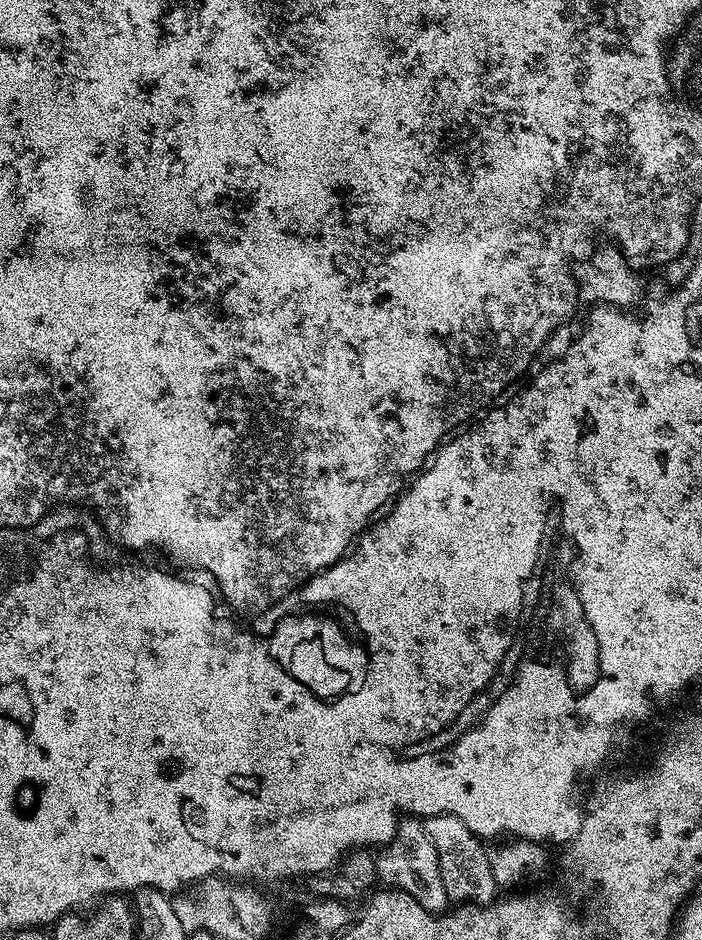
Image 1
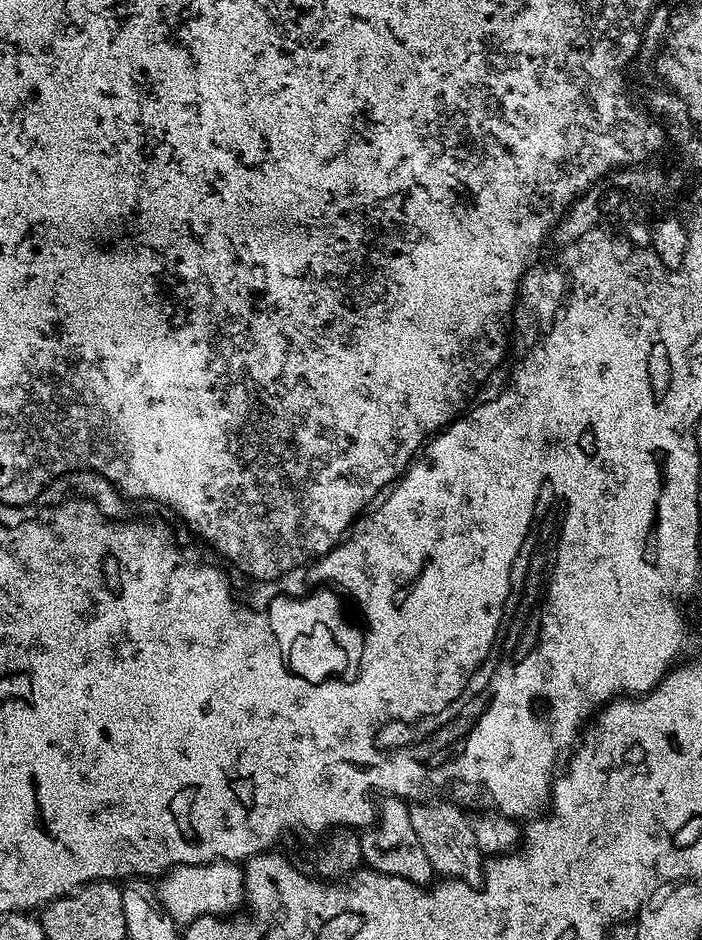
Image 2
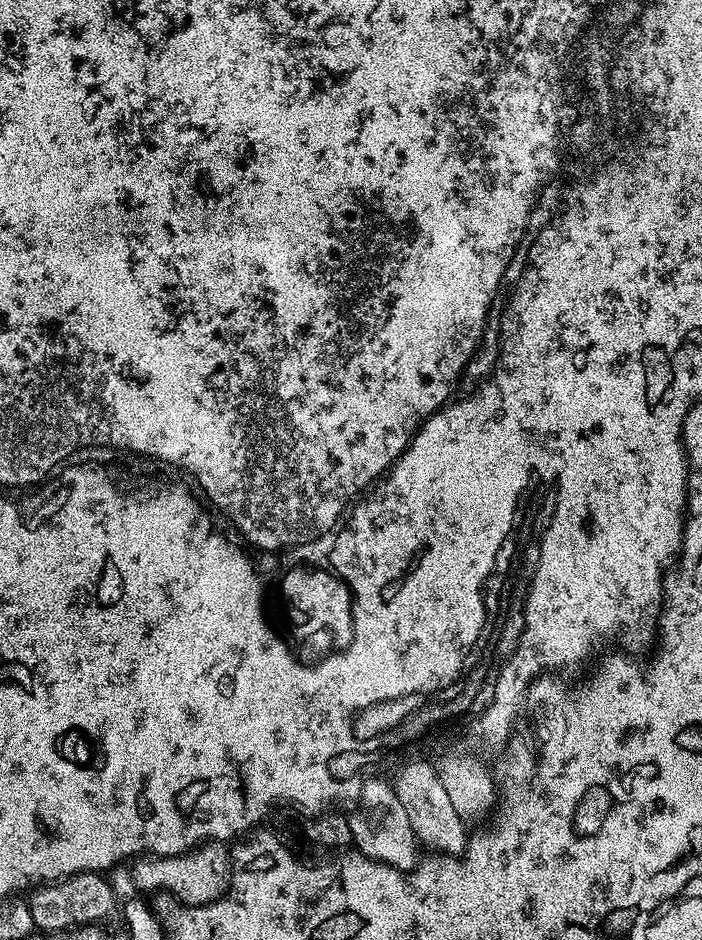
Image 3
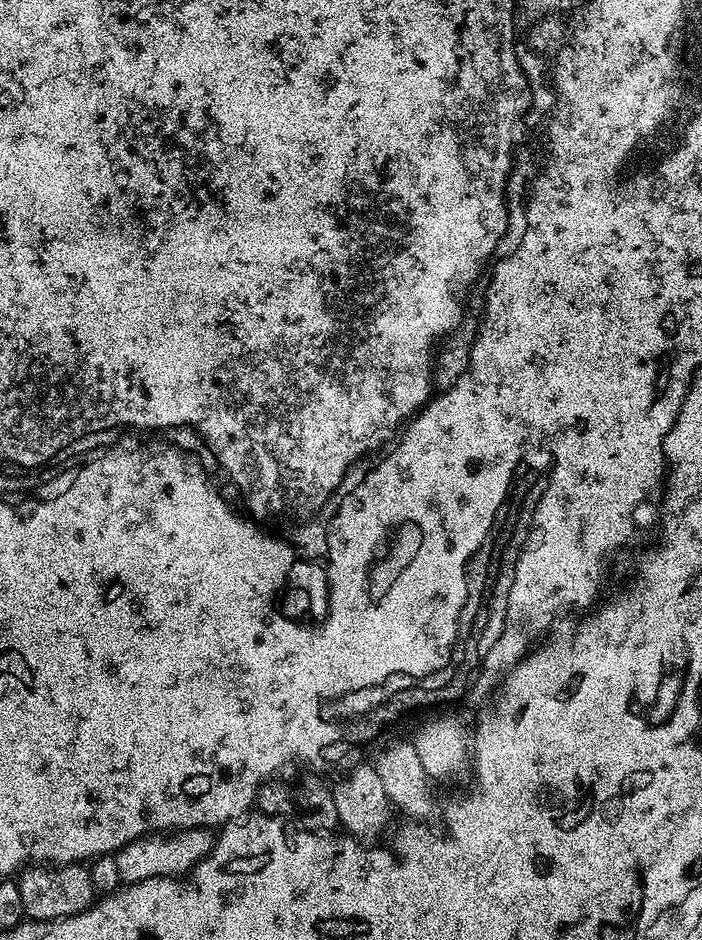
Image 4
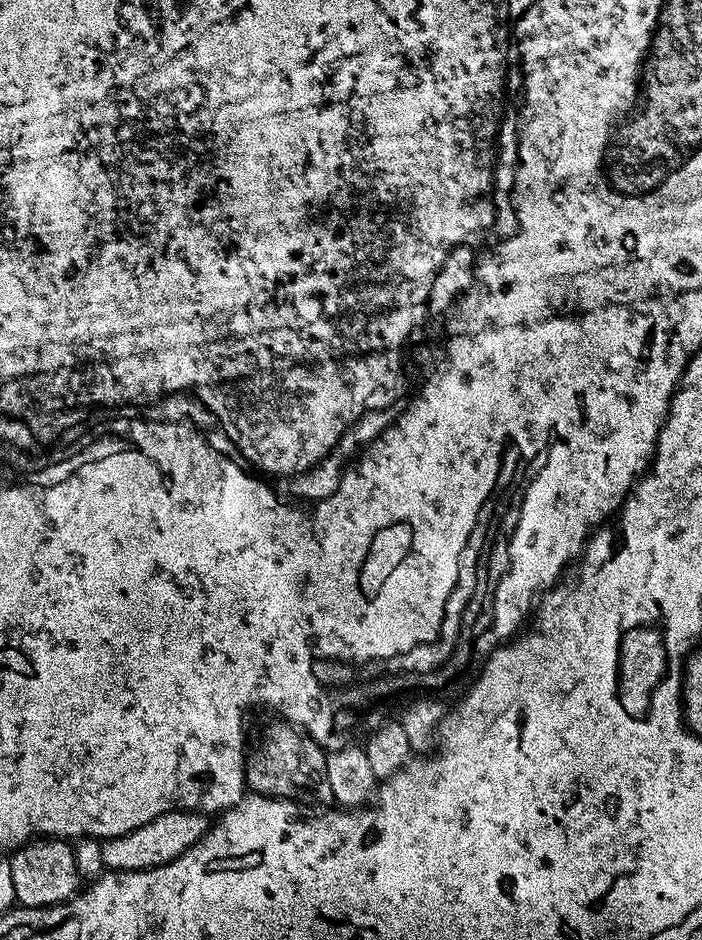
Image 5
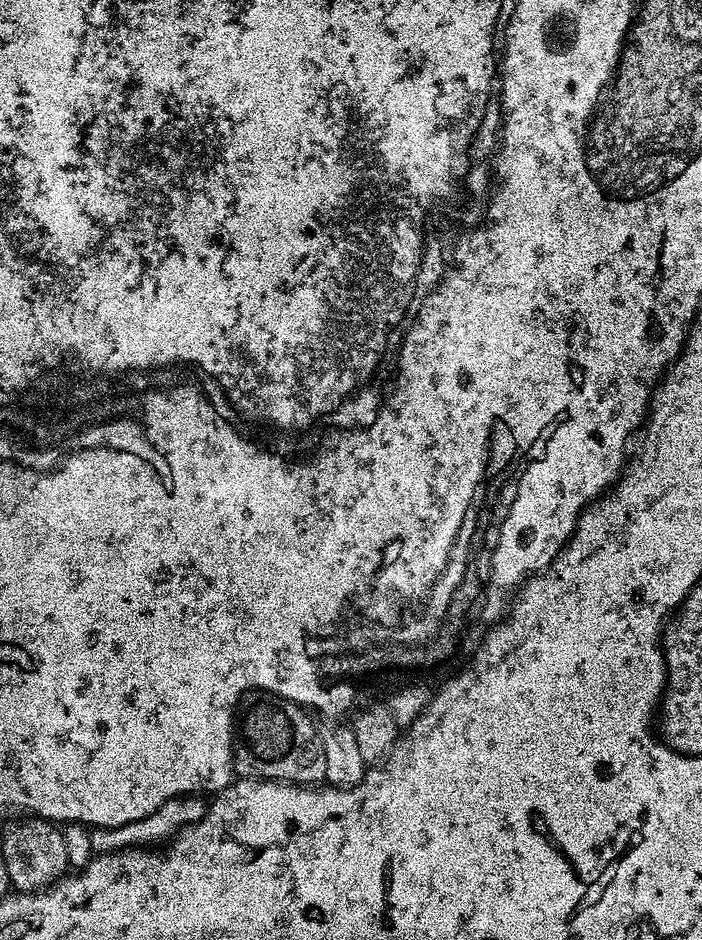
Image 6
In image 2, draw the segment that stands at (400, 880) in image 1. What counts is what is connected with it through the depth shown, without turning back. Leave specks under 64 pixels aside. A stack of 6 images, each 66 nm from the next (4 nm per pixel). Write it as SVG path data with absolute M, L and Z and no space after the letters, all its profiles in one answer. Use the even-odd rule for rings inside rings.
M384 796L378 804L378 825L372 826L361 835L362 858L364 864L373 872L390 874L398 878L406 878L421 886L433 883L434 873L430 858L426 858L426 850L422 850L422 842L418 842L418 833L410 823L410 807L399 796Z

